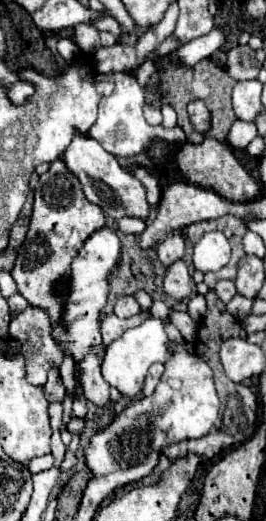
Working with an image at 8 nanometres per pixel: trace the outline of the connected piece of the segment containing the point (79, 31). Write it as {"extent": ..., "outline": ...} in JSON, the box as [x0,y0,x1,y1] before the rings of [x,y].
{"extent":[74,24,102,56],"outline":[[[78,24],[74,28],[74,42],[80,46],[84,56],[92,56],[102,46],[98,30],[90,24]]]}

